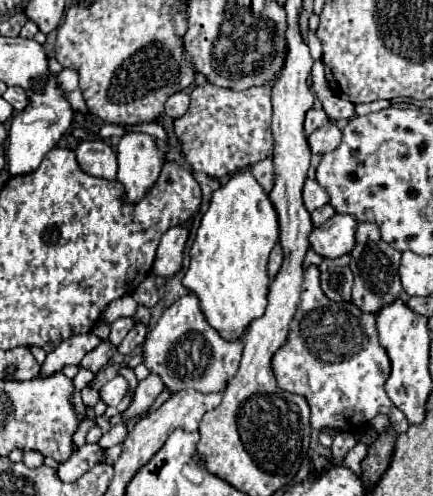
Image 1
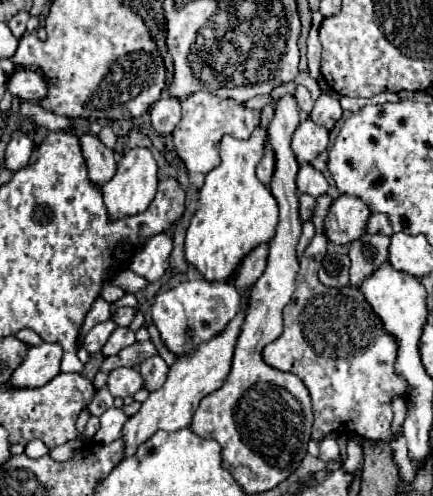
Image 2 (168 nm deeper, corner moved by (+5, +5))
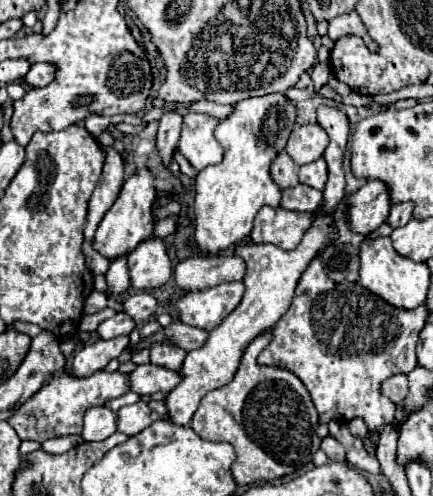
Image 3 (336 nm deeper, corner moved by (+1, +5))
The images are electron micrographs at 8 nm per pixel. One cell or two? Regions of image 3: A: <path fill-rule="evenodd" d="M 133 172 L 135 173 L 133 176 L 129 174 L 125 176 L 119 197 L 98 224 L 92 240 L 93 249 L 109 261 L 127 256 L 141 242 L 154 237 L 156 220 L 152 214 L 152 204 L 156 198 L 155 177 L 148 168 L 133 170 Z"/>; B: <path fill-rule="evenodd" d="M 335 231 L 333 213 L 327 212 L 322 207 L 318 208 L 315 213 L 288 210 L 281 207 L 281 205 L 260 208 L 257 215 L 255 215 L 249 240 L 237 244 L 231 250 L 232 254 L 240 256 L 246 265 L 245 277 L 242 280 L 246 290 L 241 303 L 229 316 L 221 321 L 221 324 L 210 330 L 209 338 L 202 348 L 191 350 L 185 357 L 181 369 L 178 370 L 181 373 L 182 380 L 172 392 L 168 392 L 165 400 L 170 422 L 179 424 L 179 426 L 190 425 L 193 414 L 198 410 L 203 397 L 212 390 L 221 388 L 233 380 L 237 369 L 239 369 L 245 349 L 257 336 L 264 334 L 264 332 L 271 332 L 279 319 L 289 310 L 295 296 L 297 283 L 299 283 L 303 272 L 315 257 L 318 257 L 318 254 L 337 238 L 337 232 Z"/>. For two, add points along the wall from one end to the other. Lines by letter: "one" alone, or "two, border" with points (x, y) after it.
A: one
B: two, border (312, 213), (308, 227), (293, 249), (283, 249), (268, 242), (255, 243), (248, 241)

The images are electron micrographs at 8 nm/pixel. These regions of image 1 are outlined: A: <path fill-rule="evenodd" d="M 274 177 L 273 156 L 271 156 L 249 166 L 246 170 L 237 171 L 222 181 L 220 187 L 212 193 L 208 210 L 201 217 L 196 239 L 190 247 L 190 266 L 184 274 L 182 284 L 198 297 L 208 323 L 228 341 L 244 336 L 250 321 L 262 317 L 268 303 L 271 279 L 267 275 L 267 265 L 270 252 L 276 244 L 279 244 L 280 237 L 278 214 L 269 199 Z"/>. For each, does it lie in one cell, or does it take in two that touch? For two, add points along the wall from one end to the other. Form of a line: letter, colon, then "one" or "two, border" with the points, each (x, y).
A: two, border (249, 167), (255, 180), (268, 193)

